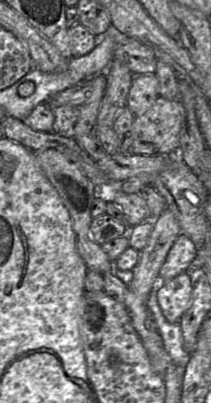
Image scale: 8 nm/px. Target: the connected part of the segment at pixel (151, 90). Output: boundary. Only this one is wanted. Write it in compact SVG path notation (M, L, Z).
M154 73L134 75L126 105L134 117L142 116L158 97L158 79Z

